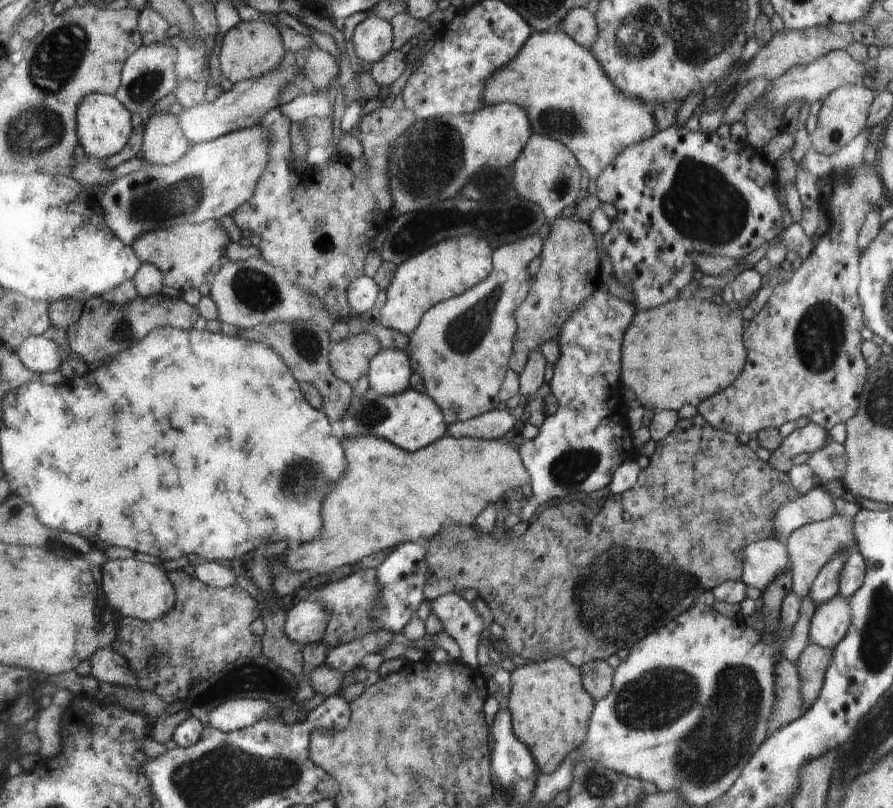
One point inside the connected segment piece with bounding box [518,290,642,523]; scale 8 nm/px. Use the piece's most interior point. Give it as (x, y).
(578, 448)

